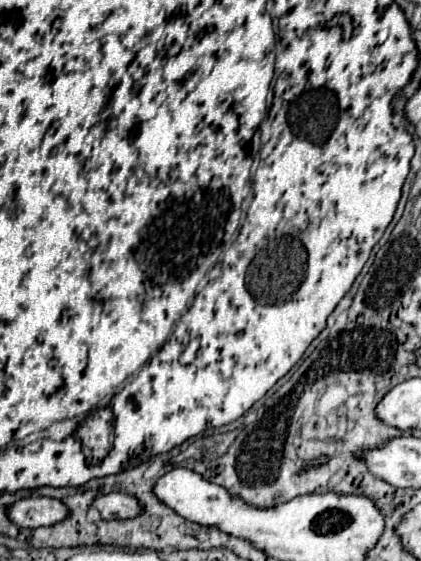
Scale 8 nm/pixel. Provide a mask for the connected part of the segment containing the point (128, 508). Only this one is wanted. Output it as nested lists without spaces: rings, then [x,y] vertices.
[[[111,492],[93,502],[95,508],[99,508],[103,520],[125,520],[125,518],[137,518],[143,514],[143,504],[129,494]]]

